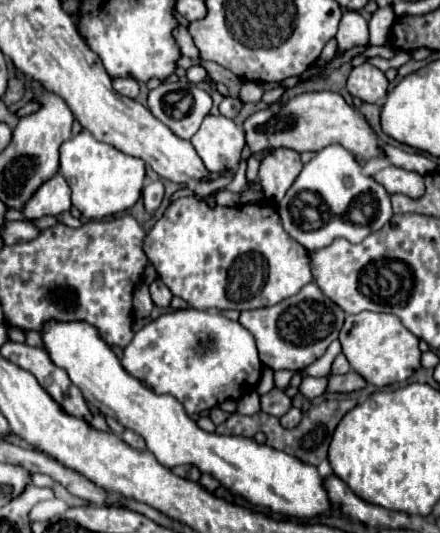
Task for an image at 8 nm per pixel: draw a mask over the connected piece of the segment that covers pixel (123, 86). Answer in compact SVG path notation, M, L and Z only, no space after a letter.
M114 78L112 84L122 96L128 96L128 98L136 98L138 92L140 92L138 82L134 78Z

